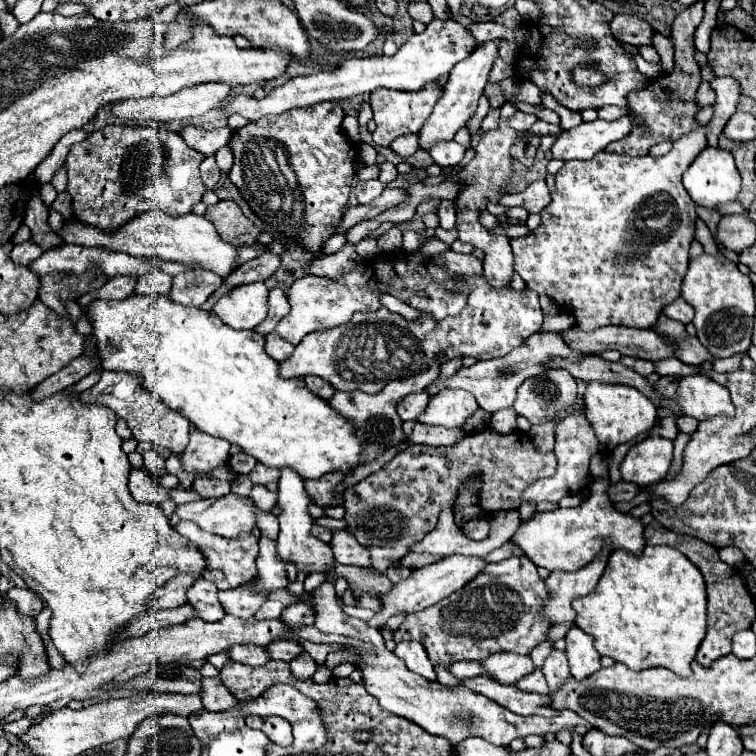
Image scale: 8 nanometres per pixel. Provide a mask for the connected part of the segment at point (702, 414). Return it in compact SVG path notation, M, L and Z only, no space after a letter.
M701 373L681 377L675 395L677 403L683 409L683 415L695 417L699 421L717 415L733 417L733 403L729 391Z

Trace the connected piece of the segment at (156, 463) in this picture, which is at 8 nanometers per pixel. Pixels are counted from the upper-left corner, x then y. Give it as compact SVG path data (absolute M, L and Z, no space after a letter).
M155 449L145 451L142 456L145 457L145 469L151 473L165 473L165 459Z

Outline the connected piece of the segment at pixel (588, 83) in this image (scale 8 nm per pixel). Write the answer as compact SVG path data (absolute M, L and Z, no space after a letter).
M587 65L587 67L577 67L573 71L573 83L577 87L587 87L587 89L597 89L601 87L605 81L609 81L607 77L603 77L605 73L601 73L595 65Z

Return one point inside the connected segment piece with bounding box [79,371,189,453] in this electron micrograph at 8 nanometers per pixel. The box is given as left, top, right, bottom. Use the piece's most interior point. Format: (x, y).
(149, 419)

